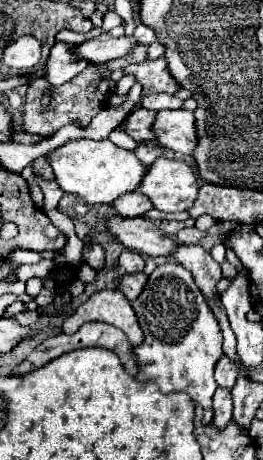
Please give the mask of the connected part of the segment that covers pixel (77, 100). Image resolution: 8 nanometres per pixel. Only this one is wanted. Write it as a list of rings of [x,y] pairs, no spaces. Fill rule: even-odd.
[[[90,64],[84,72],[80,72],[76,78],[72,78],[70,82],[66,82],[64,86],[50,86],[44,78],[38,78],[34,82],[28,84],[28,92],[26,92],[26,104],[24,104],[24,114],[22,114],[22,130],[30,132],[30,134],[38,134],[38,136],[52,136],[58,128],[62,128],[64,124],[70,124],[72,120],[78,120],[82,126],[88,126],[90,120],[104,108],[104,102],[108,100],[108,96],[114,94],[116,84],[110,80],[110,70],[106,70],[104,66],[94,66]],[[52,88],[54,96],[52,96],[52,106],[42,114],[40,110],[40,98],[42,98],[42,90]]]

